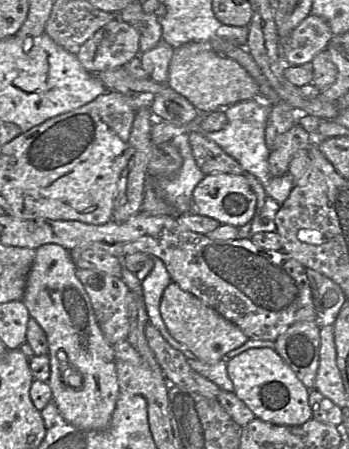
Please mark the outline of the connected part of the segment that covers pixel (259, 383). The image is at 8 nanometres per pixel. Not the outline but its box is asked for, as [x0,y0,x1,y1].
[227,348,312,425]

